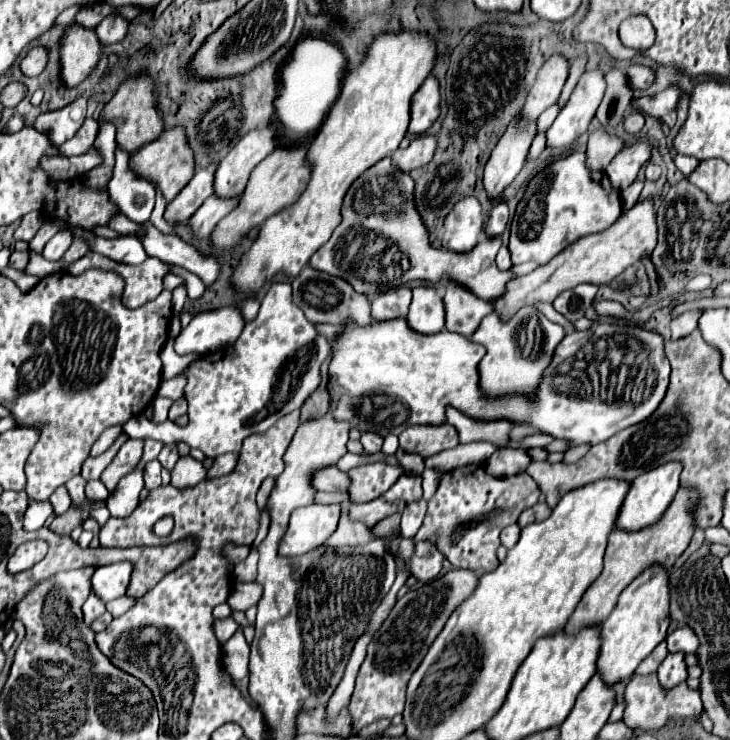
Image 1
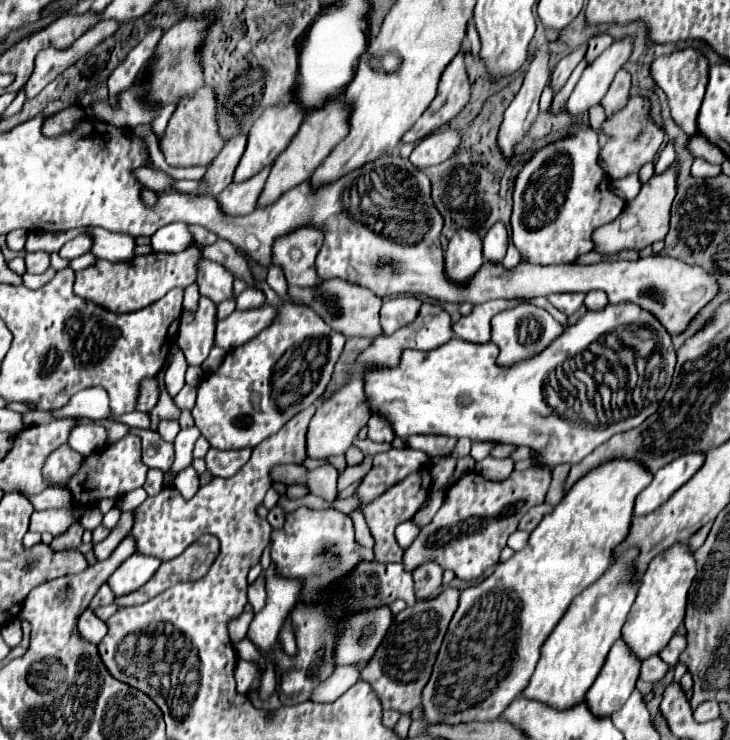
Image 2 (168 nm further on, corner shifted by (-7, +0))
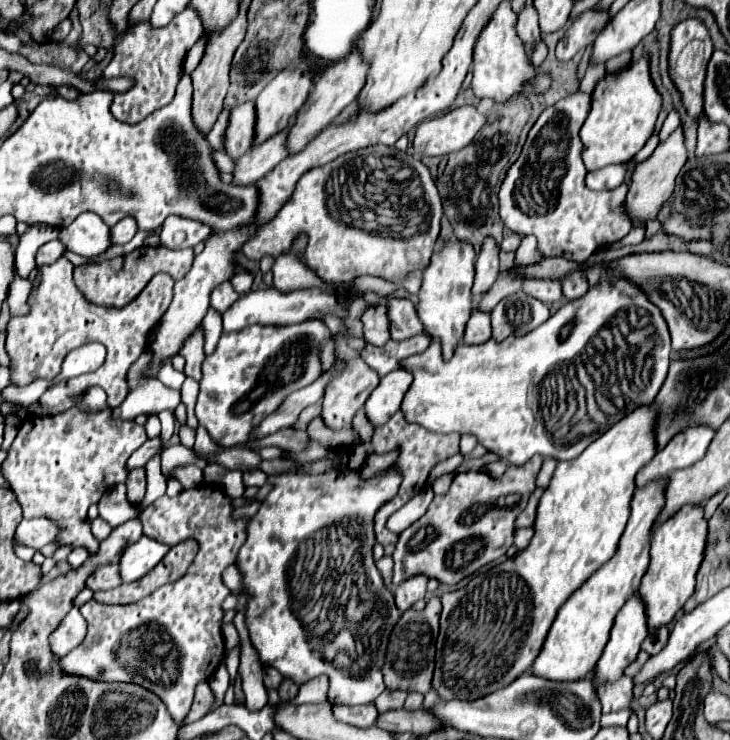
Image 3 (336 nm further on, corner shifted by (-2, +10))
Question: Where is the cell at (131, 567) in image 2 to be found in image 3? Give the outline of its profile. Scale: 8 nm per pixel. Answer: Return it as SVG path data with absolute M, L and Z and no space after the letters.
M141 537L137 543L129 545L121 557L121 577L125 583L133 583L147 575L167 553L169 545L159 543L151 537Z

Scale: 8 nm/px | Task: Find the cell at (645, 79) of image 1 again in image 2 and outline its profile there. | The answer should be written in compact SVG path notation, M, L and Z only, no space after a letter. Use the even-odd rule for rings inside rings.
M684 49L684 51L676 51L668 57L660 57L652 63L650 67L650 75L654 79L654 83L666 93L668 97L668 107L670 107L670 113L674 115L674 121L676 125L686 133L686 135L694 135L696 133L696 117L698 117L698 109L700 109L700 103L702 103L702 97L704 97L704 89L706 89L706 79L708 79L708 63L706 59L702 57L702 53L694 51L694 49ZM694 63L694 73L696 73L696 79L692 79L690 83L684 79L684 69L686 65Z

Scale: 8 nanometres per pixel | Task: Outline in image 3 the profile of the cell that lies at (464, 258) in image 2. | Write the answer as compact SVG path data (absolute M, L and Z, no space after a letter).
M449 241L443 245L441 251L433 253L429 267L423 271L423 281L419 289L419 303L417 303L417 315L423 323L425 333L431 339L437 339L441 343L443 359L449 361L457 349L457 345L463 339L465 325L473 311L471 301L471 285L475 275L475 251L471 243L463 241Z

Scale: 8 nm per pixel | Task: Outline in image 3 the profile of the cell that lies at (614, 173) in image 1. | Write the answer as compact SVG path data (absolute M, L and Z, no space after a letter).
M647 55L629 63L619 73L605 75L591 95L591 111L581 127L583 163L587 171L595 171L613 163L629 163L651 137L661 105L663 99L653 85Z

